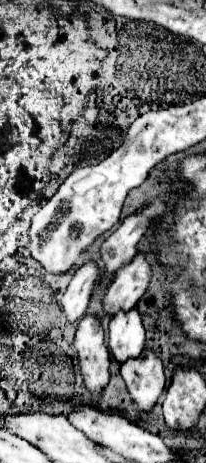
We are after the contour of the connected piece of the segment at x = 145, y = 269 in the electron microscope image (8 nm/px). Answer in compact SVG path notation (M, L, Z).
M138 252L122 270L116 272L106 298L104 298L104 312L114 314L118 310L130 310L138 304L142 294L146 292L152 278L152 266L148 256Z

